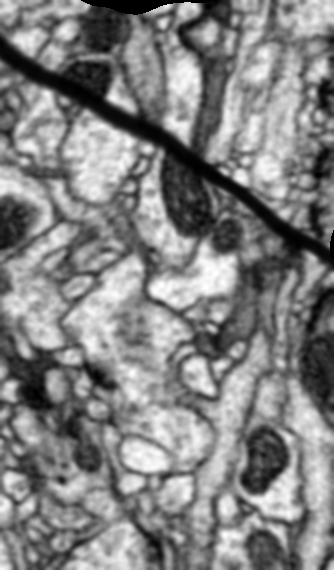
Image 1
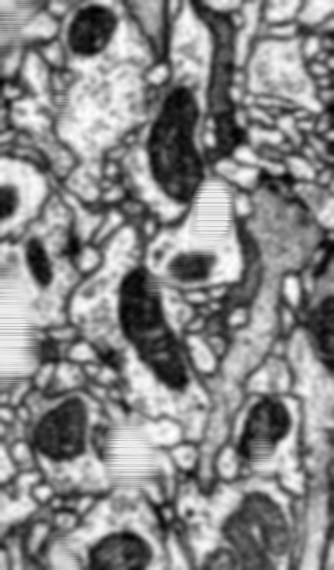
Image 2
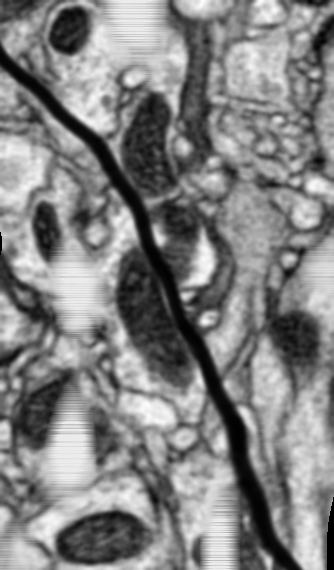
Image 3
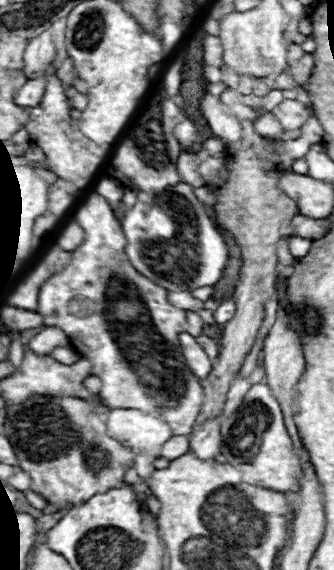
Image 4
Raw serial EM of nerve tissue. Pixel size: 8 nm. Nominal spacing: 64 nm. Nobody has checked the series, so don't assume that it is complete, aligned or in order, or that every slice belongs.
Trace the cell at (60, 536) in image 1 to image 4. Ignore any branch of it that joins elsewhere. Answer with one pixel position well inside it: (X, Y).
(44, 525)

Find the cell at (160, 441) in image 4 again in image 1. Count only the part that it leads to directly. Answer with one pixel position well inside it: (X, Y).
(137, 454)

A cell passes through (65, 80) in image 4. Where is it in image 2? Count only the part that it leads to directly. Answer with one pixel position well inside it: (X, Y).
(53, 52)

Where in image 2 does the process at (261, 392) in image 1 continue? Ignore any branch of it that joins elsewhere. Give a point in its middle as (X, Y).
(274, 377)

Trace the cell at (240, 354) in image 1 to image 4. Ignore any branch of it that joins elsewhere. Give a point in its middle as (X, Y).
(228, 308)

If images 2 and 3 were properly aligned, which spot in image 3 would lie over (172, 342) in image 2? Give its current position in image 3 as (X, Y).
(168, 322)

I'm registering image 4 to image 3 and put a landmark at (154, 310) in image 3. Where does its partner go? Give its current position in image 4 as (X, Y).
(144, 324)

